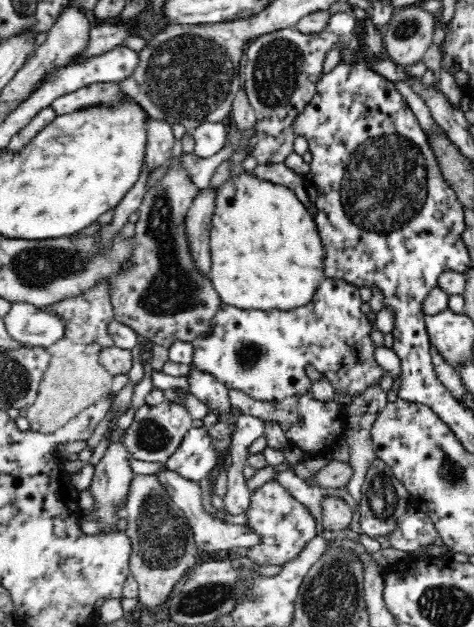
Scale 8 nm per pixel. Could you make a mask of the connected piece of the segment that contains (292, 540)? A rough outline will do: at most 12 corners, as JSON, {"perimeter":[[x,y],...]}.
{"perimeter":[[275,479],[251,493],[246,525],[261,535],[236,557],[294,561],[318,536],[309,509]]}

